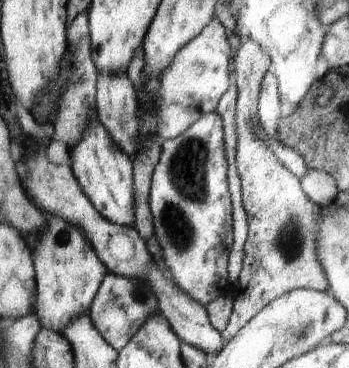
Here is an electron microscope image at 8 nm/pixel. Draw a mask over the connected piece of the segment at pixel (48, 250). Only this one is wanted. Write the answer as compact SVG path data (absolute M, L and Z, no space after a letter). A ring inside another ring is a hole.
M48 214L48 229L34 251L39 289L36 315L44 328L63 333L76 318L90 314L104 280L112 271L104 263L90 236L81 227L58 214Z

